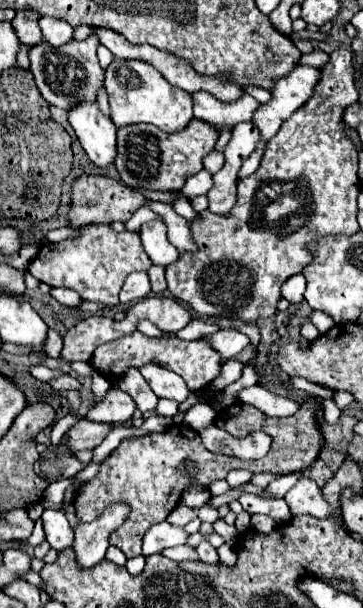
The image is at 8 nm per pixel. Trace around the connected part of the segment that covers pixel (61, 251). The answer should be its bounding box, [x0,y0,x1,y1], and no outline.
[28,224,152,306]

